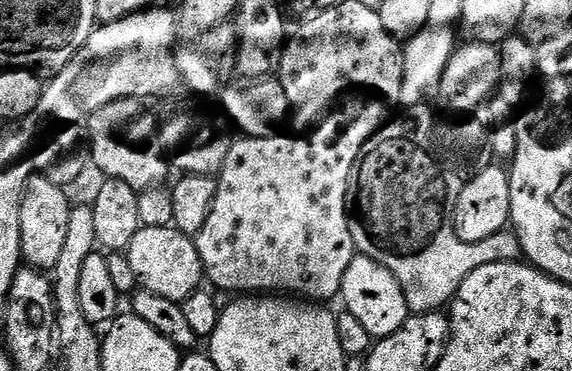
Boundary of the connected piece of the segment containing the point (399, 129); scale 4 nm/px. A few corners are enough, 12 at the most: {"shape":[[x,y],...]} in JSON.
{"shape":[[461,44],[435,96],[359,162],[367,256],[413,314],[520,242],[462,243],[456,200],[493,160],[499,48]]}

